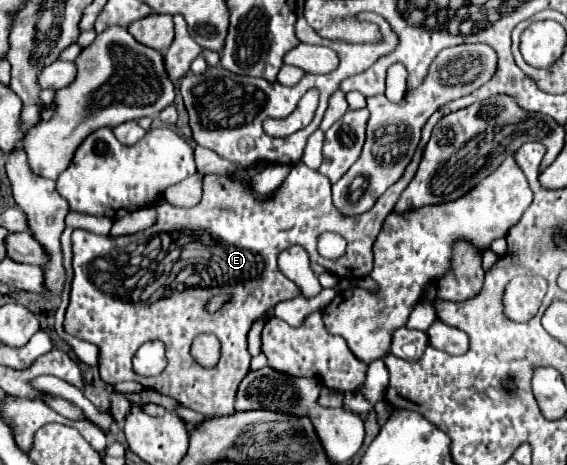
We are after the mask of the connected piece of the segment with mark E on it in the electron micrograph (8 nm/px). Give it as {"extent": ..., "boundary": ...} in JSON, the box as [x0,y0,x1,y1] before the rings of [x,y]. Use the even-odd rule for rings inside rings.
{"extent":[63,153,421,417],"boundary":[[[415,153],[415,157],[411,159],[411,163],[407,165],[407,171],[403,173],[403,179],[399,179],[399,183],[391,185],[391,187],[375,201],[375,205],[371,207],[371,211],[365,211],[365,213],[355,215],[355,217],[345,217],[345,215],[339,215],[339,211],[335,211],[335,205],[331,203],[331,183],[329,183],[329,179],[327,179],[325,175],[321,175],[319,171],[313,171],[313,169],[305,167],[303,163],[297,163],[297,165],[293,165],[291,175],[289,175],[289,177],[281,183],[281,187],[273,193],[273,197],[269,197],[269,199],[265,199],[265,201],[257,199],[255,193],[251,191],[251,187],[245,185],[245,183],[241,183],[239,179],[221,177],[221,175],[207,175],[207,177],[203,179],[203,199],[201,199],[201,203],[199,203],[197,207],[193,207],[193,209],[179,209],[179,207],[171,207],[165,199],[159,199],[159,203],[155,203],[155,209],[157,209],[157,223],[155,223],[151,229],[147,229],[147,231],[141,231],[141,233],[135,233],[135,235],[125,235],[125,237],[117,237],[117,239],[115,239],[115,237],[111,237],[111,235],[101,237],[101,235],[93,235],[93,233],[89,233],[89,231],[77,229],[77,231],[73,231],[71,236],[73,252],[72,267],[73,271],[75,271],[75,277],[73,277],[71,283],[69,307],[67,307],[67,313],[65,313],[65,325],[63,325],[63,327],[65,327],[65,331],[67,331],[69,335],[79,337],[79,339],[89,341],[89,343],[95,343],[95,345],[99,347],[99,357],[101,357],[99,373],[101,373],[101,379],[103,379],[103,381],[107,381],[107,383],[111,383],[111,385],[115,385],[115,383],[119,383],[119,381],[137,381],[137,383],[141,383],[145,389],[149,387],[149,389],[153,389],[153,391],[157,391],[157,393],[169,395],[169,397],[177,399],[181,405],[189,407],[189,409],[193,409],[193,411],[197,411],[197,413],[203,413],[205,417],[213,417],[213,415],[231,415],[231,413],[235,413],[233,403],[235,403],[237,387],[239,387],[241,379],[249,373],[249,365],[251,365],[251,353],[247,351],[247,333],[249,333],[249,329],[251,329],[251,323],[255,323],[257,319],[261,319],[261,317],[263,317],[267,311],[271,311],[277,303],[299,297],[299,287],[297,287],[291,279],[287,279],[285,275],[281,275],[281,271],[279,271],[279,267],[277,267],[277,255],[279,255],[283,249],[291,247],[291,245],[301,245],[301,247],[309,253],[311,262],[317,263],[319,259],[318,264],[325,267],[328,271],[335,273],[335,275],[355,275],[357,279],[359,279],[359,277],[367,277],[369,271],[373,269],[373,253],[371,253],[371,247],[373,247],[373,243],[375,243],[375,239],[377,239],[377,233],[379,233],[379,229],[381,229],[385,217],[393,211],[393,207],[395,207],[399,195],[403,193],[403,189],[405,189],[405,187],[409,185],[409,181],[413,179],[413,175],[415,175],[415,171],[417,171],[417,165],[419,165],[419,159],[421,159],[421,153]],[[323,231],[335,231],[335,233],[339,233],[341,237],[345,237],[345,241],[347,241],[347,251],[345,251],[343,257],[331,260],[326,259],[317,253],[317,237],[319,237]],[[159,235],[173,235],[173,237],[185,237],[185,235],[189,235],[191,245],[185,245],[187,251],[185,251],[185,249],[145,249],[147,239],[153,239],[153,237],[159,237]],[[217,293],[229,293],[229,295],[231,295],[231,301],[225,303],[219,311],[207,313],[207,311],[205,311],[205,303],[207,303],[213,295],[217,295]],[[197,333],[213,333],[213,335],[217,335],[217,339],[221,341],[221,359],[219,359],[219,363],[215,365],[215,369],[203,369],[201,365],[197,365],[197,363],[191,359],[189,347],[191,347],[191,341],[193,341],[193,337],[195,337]],[[147,341],[163,341],[163,343],[165,343],[167,367],[163,369],[163,373],[159,373],[159,375],[155,375],[155,377],[143,377],[143,375],[135,373],[135,371],[133,371],[133,365],[131,365],[133,355],[135,355],[137,349],[139,349],[143,343],[147,343]]]}

